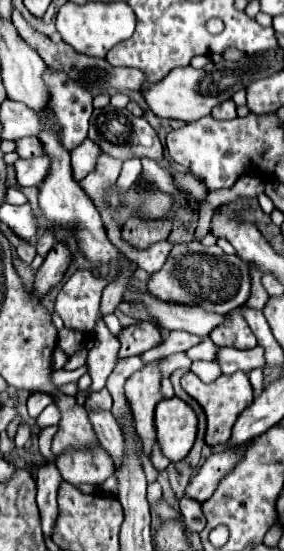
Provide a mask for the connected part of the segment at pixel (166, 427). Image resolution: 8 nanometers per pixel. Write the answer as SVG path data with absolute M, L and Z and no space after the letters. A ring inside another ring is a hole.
M181 398L161 400L155 410L157 442L171 462L183 460L197 436L197 414Z

